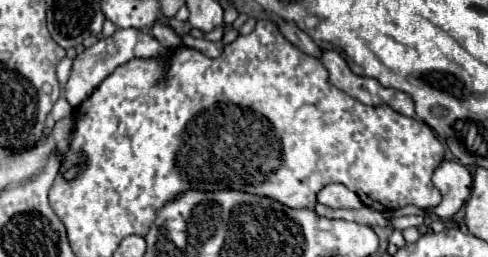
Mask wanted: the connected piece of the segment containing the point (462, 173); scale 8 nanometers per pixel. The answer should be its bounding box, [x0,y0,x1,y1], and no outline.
[430,160,472,218]

